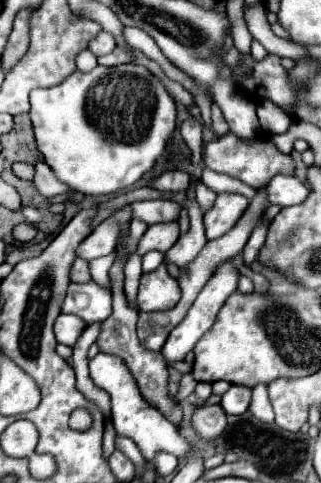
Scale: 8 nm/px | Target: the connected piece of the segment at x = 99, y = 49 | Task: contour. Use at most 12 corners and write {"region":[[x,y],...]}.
{"region":[[101,32],[89,42],[95,56],[109,54],[115,48],[113,34]]}

